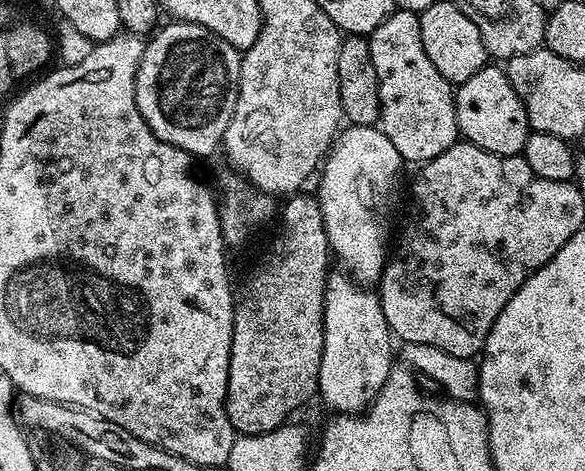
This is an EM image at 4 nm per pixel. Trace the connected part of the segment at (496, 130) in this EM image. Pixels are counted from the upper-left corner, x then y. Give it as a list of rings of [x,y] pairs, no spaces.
[[[487,64],[480,72],[476,72],[476,76],[464,80],[457,87],[454,103],[458,132],[465,141],[500,156],[521,155],[524,144],[532,133],[528,112],[524,112],[524,104],[520,96],[516,96],[516,88],[512,88],[501,65]]]

